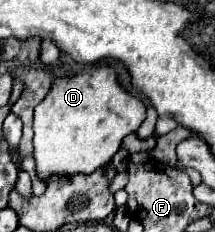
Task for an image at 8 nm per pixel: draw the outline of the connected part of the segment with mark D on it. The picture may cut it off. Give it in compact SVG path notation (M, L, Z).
M98 65L84 69L78 75L58 77L50 89L50 93L40 101L40 105L34 109L34 159L36 159L36 171L40 179L46 179L52 173L64 173L64 175L76 175L76 173L92 173L114 157L114 153L120 149L122 139L130 133L136 133L142 121L146 119L146 105L136 95L130 95L118 79L118 73L112 65Z

